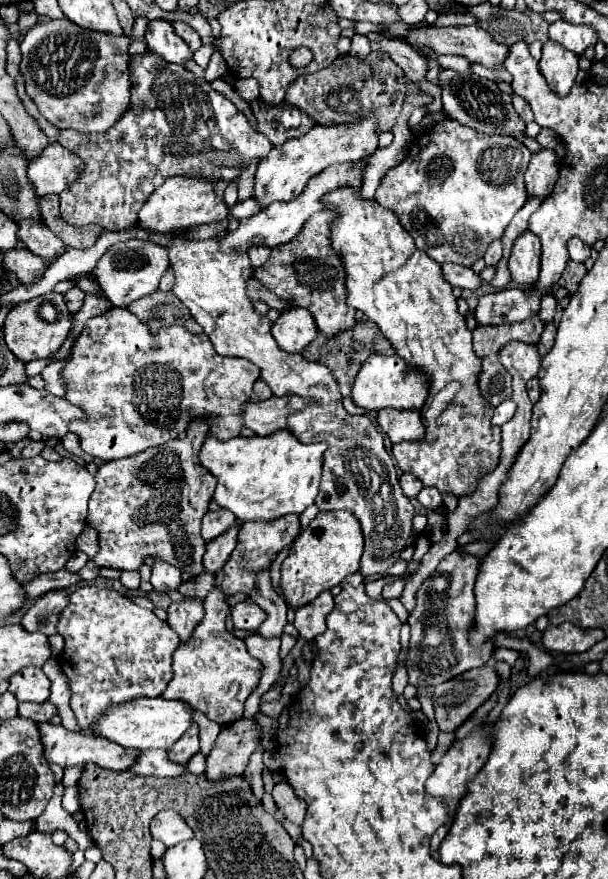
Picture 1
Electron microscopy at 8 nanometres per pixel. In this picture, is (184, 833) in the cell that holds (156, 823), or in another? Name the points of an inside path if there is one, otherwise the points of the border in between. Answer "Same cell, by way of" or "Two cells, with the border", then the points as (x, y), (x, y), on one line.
Same cell, by way of (183, 831)

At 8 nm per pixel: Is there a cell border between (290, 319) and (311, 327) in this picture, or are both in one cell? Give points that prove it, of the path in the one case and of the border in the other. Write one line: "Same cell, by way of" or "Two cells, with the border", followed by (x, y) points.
Same cell, by way of (301, 323)

